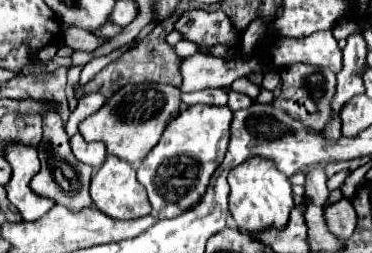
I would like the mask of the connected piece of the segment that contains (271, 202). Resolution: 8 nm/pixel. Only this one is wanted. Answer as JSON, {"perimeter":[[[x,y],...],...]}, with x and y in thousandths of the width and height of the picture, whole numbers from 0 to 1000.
{"perimeter":[[[667,625],[645,656],[624,664],[613,688],[618,727],[618,846],[634,870],[640,901],[651,917],[699,917],[720,893],[763,893],[774,870],[774,846],[790,814],[785,791],[785,743],[769,688],[758,688],[742,648],[720,625]]]}

